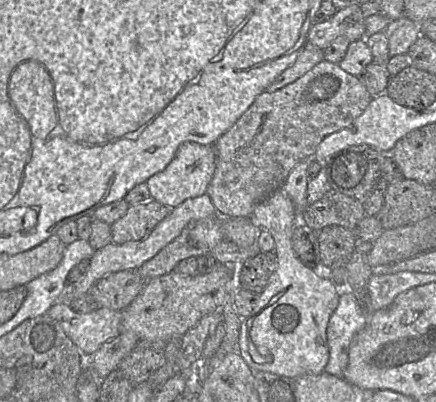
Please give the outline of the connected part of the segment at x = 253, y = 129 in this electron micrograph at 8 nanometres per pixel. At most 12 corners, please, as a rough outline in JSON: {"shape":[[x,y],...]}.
{"shape":[[323,60],[215,142],[207,188],[251,217],[373,97]]}

